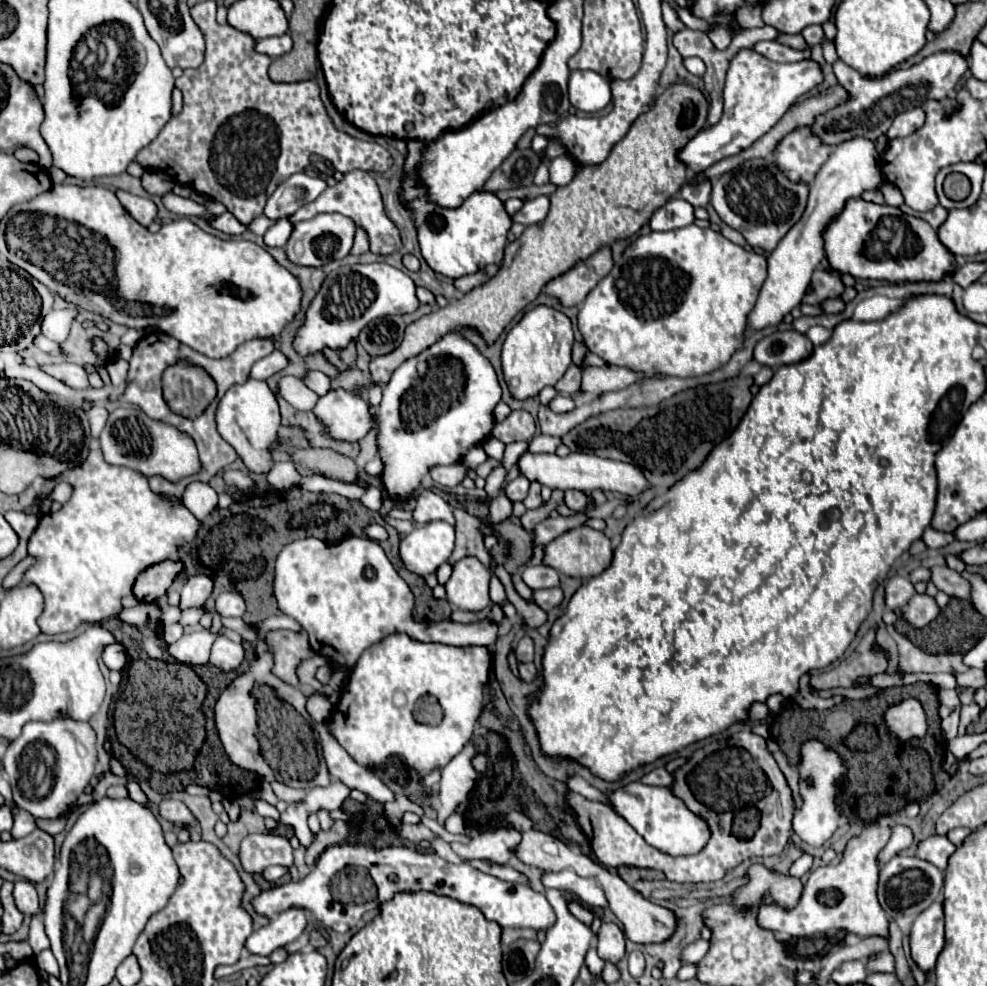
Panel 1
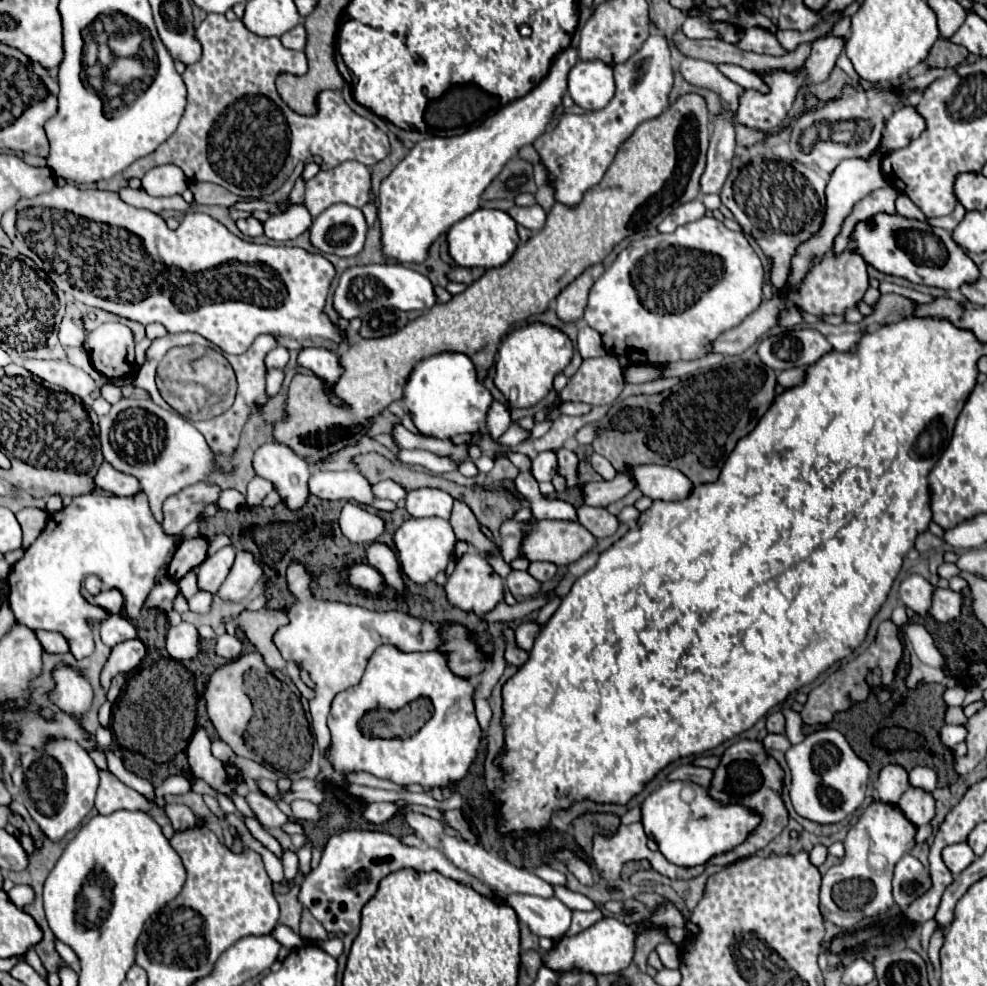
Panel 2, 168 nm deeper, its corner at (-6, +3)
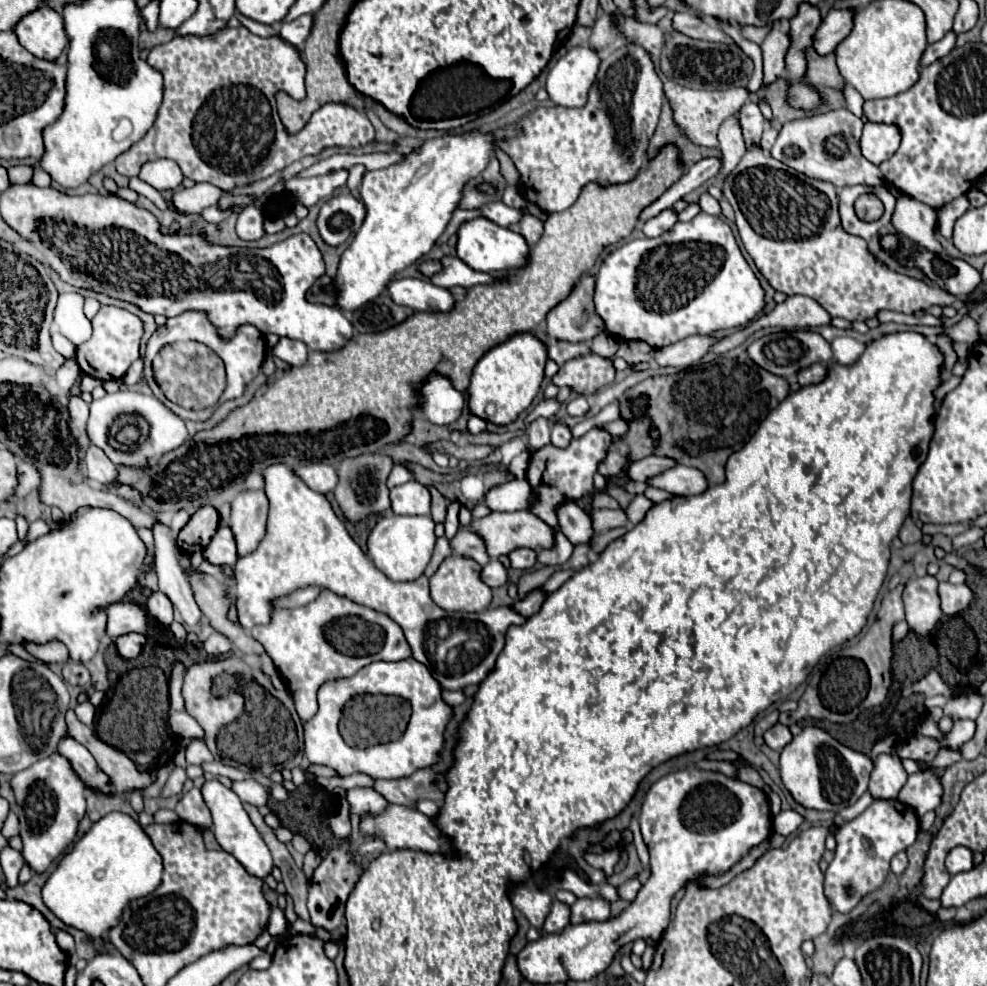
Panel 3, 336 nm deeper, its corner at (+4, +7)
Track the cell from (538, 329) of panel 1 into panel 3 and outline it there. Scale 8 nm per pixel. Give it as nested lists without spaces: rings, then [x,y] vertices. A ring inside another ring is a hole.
[[[515,334],[513,338],[509,338],[507,342],[491,348],[475,366],[473,370],[473,376],[471,376],[471,386],[469,386],[469,400],[467,400],[467,406],[469,406],[469,412],[473,416],[479,416],[479,418],[485,418],[485,408],[489,404],[495,406],[495,414],[493,416],[487,416],[487,422],[493,422],[497,426],[507,426],[511,422],[517,420],[517,416],[531,406],[533,398],[537,396],[539,392],[539,386],[543,382],[543,366],[545,366],[545,360],[547,360],[547,350],[543,346],[541,340],[537,340],[533,334]]]

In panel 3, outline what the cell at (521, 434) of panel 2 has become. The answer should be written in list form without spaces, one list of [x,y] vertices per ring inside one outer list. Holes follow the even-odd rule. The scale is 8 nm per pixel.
[[[549,398],[549,400],[541,400],[539,404],[537,404],[537,408],[527,416],[527,424],[531,424],[535,418],[539,418],[539,416],[543,416],[543,418],[551,418],[551,416],[555,416],[557,412],[559,412],[559,408],[561,408],[561,402],[557,400],[557,398]]]

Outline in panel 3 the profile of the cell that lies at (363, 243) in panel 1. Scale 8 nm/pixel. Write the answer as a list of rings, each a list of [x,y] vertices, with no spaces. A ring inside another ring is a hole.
[[[355,164],[351,170],[349,170],[349,180],[347,180],[347,186],[351,188],[351,194],[359,198],[359,186],[361,186],[361,176],[365,174],[365,166],[363,164]]]

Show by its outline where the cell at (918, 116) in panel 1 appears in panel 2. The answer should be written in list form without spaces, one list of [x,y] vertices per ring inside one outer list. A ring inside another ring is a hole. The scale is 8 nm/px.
[[[901,106],[885,126],[883,144],[879,146],[881,152],[897,150],[907,146],[925,130],[925,120],[917,114],[915,106]]]

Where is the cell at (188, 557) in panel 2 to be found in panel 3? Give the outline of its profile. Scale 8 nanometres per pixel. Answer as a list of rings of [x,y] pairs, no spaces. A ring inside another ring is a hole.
[[[203,506],[191,516],[187,526],[179,532],[177,544],[185,548],[185,552],[189,554],[205,550],[217,528],[219,528],[219,512],[213,506]]]

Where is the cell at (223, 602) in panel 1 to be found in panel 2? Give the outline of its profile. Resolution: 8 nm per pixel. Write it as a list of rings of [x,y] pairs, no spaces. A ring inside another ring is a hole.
[[[239,552],[227,580],[217,590],[217,596],[225,602],[241,602],[261,580],[261,566],[249,552]]]

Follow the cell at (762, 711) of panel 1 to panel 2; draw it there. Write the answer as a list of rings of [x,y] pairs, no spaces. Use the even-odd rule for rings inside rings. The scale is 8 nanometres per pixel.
[[[773,712],[767,716],[767,730],[769,732],[783,732],[785,730],[785,718],[781,712]]]

